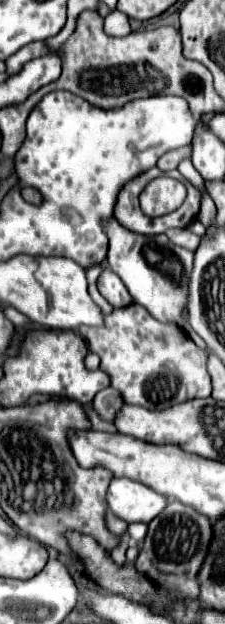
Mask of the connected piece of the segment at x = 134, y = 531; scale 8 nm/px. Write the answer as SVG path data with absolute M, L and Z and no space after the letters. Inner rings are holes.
M132 523L128 526L127 533L129 533L129 547L136 547L142 549L144 538L148 531L148 524Z

